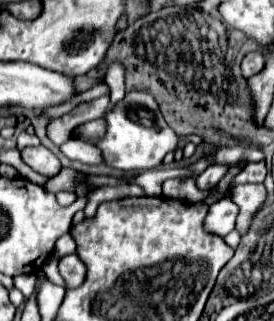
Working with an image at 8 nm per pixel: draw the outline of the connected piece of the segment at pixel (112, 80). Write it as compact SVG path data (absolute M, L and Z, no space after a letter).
M112 64L108 68L108 74L106 74L106 84L110 86L112 94L110 94L110 102L112 106L116 106L122 98L124 98L124 72L122 72L122 64Z

